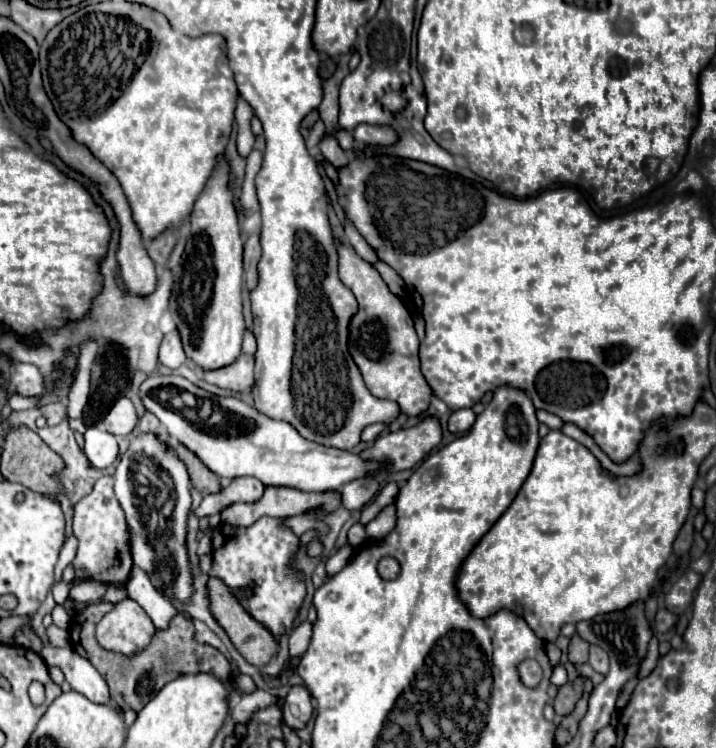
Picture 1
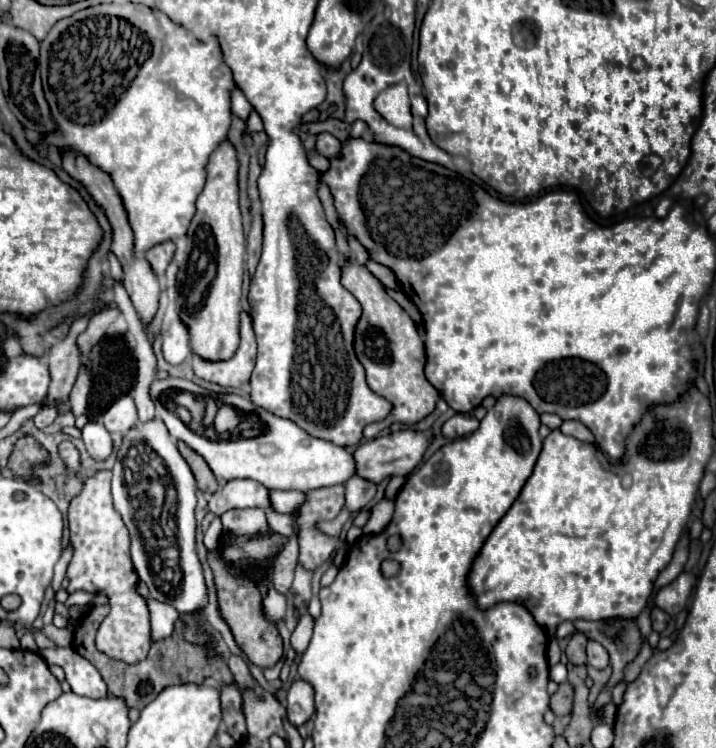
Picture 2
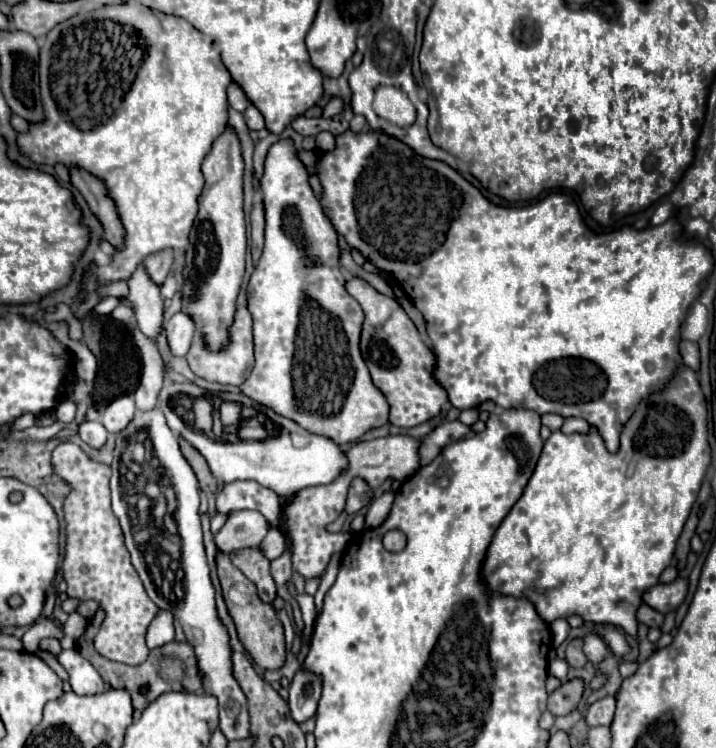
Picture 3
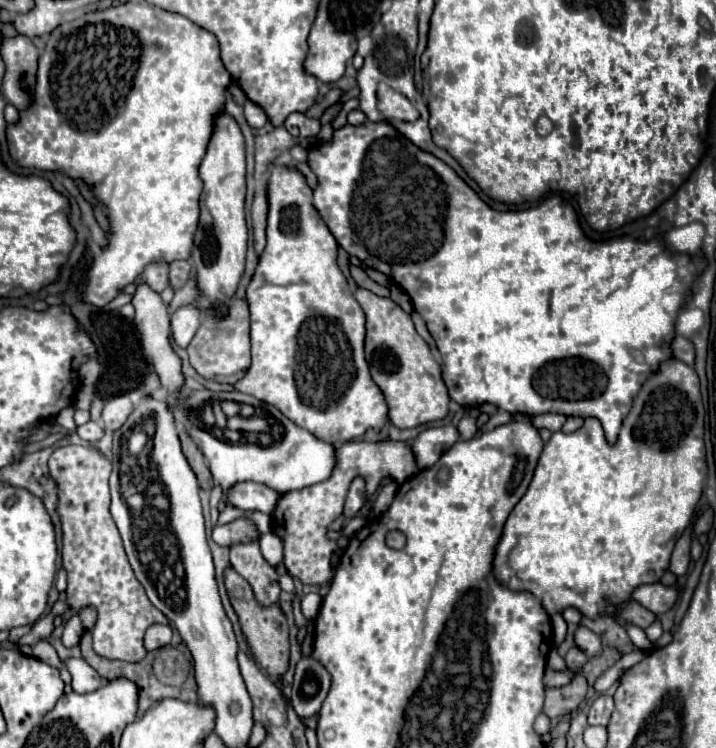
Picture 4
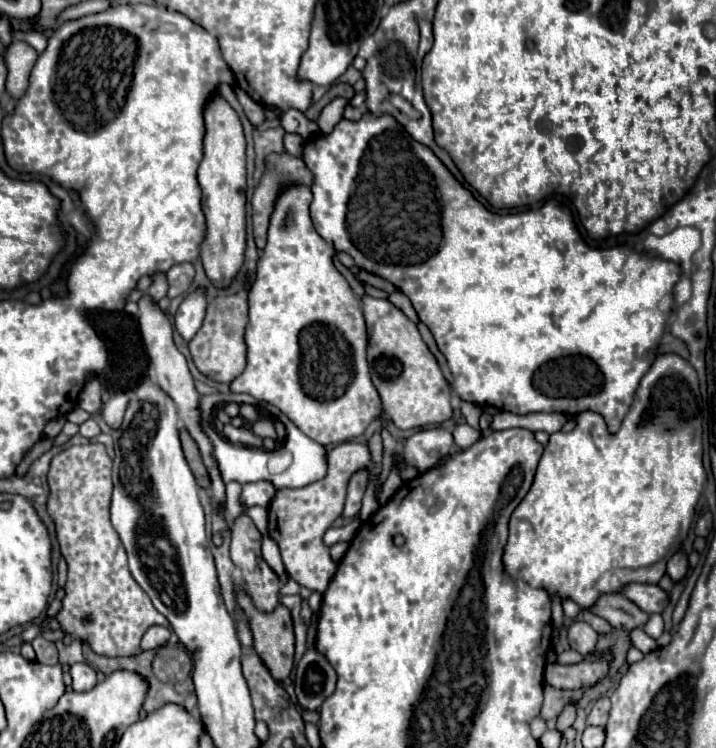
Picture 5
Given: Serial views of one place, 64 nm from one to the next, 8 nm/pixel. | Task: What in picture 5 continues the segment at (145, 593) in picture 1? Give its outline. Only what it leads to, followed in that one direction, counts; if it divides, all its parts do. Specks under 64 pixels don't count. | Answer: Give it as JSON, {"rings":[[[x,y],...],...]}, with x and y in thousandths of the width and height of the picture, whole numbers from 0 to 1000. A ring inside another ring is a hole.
{"rings":[[[223,837],[207,840],[198,853],[198,869],[215,869],[218,865],[223,865]]]}

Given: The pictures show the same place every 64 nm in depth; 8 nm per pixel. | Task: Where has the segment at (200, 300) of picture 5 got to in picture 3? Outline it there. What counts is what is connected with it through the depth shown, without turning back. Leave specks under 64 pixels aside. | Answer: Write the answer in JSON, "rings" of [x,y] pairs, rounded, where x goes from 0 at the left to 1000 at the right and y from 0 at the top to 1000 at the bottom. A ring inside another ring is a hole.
{"rings":[[[249,417],[237,428],[232,428],[229,444],[232,444],[240,473],[243,476],[257,476],[265,465],[268,449],[274,444],[274,433],[271,433],[268,422],[263,422],[260,417]]]}

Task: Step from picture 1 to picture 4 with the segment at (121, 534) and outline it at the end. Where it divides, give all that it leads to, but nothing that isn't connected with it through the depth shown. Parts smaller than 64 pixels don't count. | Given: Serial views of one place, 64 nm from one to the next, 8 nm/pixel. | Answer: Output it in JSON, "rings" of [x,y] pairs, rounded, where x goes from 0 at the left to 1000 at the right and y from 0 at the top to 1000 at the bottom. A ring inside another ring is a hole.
{"rings":[[[87,596],[73,604],[67,623],[70,623],[70,636],[78,644],[78,655],[81,655],[78,684],[84,690],[84,706],[87,706],[87,749],[95,765],[95,786],[92,786],[95,816],[89,818],[87,826],[95,829],[120,810],[134,813],[137,829],[134,837],[126,842],[131,856],[131,872],[137,877],[156,880],[156,882],[196,885],[204,877],[204,869],[198,864],[204,840],[212,834],[235,834],[235,826],[221,813],[212,810],[198,781],[190,775],[179,754],[165,706],[154,690],[154,652],[151,652],[151,639],[156,626],[154,615],[137,599],[128,596]]]}

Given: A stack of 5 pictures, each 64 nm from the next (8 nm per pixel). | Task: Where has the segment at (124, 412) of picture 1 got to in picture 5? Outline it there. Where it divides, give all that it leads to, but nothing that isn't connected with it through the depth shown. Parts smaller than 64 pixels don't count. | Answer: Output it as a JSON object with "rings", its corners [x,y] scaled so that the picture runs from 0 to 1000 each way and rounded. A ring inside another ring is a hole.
{"rings":[[[173,524],[156,529],[156,532],[145,540],[142,556],[145,556],[145,564],[151,567],[151,572],[156,572],[156,575],[168,572],[170,559],[173,559],[173,551],[176,551],[176,543],[179,543],[179,527],[173,527]]]}

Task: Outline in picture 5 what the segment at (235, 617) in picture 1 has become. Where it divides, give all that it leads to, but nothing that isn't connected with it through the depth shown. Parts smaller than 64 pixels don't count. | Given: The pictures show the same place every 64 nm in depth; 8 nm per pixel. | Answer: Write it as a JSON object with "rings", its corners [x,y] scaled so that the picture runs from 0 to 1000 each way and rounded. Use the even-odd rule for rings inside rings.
{"rings":[[[338,786],[330,789],[330,805],[349,829],[349,840],[352,840],[352,848],[355,848],[355,869],[363,874],[369,888],[377,893],[377,901],[388,912],[397,912],[411,893],[411,834],[408,834],[405,816],[399,810],[388,807],[383,818],[369,821],[369,818],[355,813],[349,797],[344,791],[338,791]]]}

